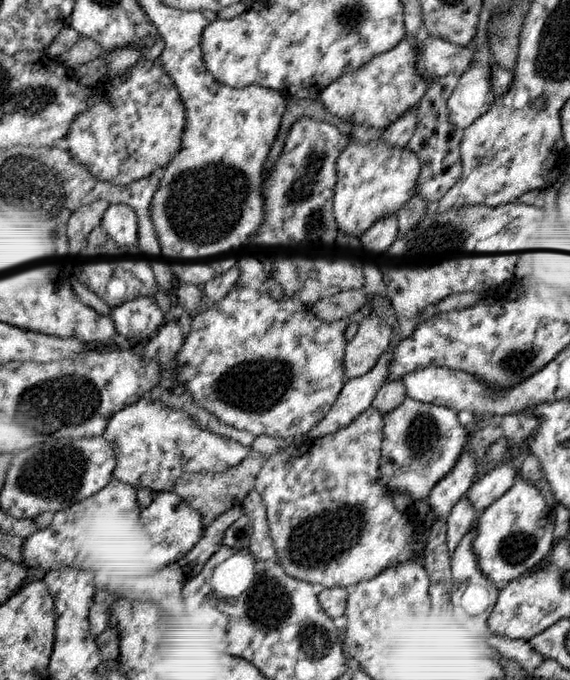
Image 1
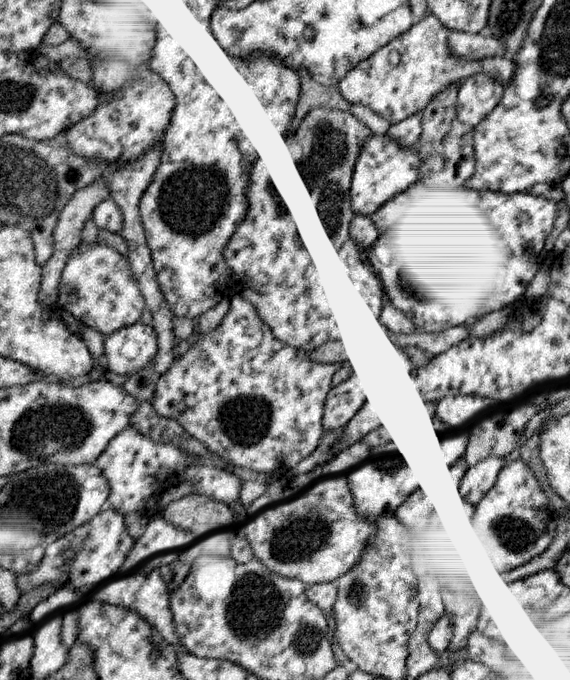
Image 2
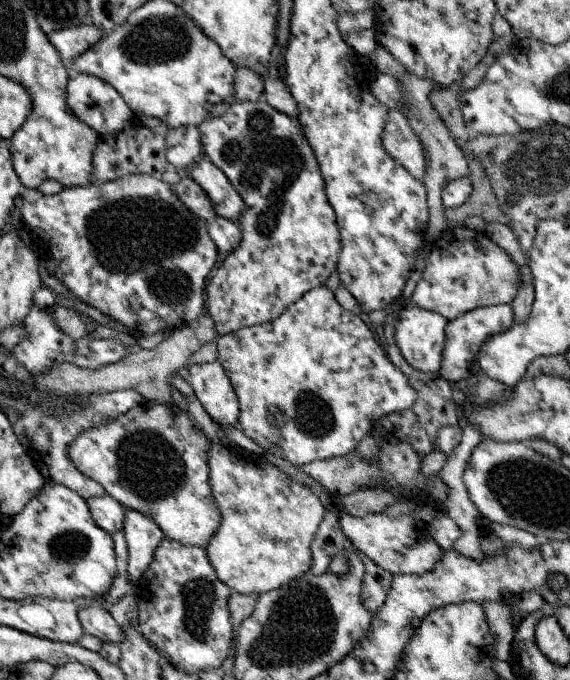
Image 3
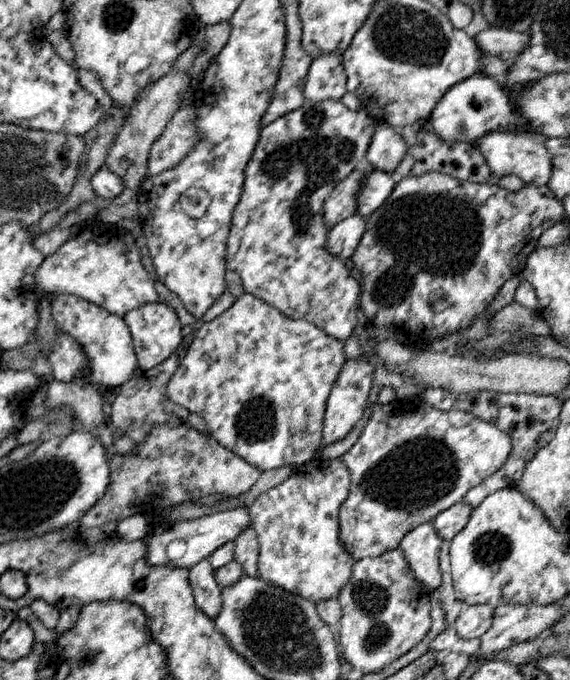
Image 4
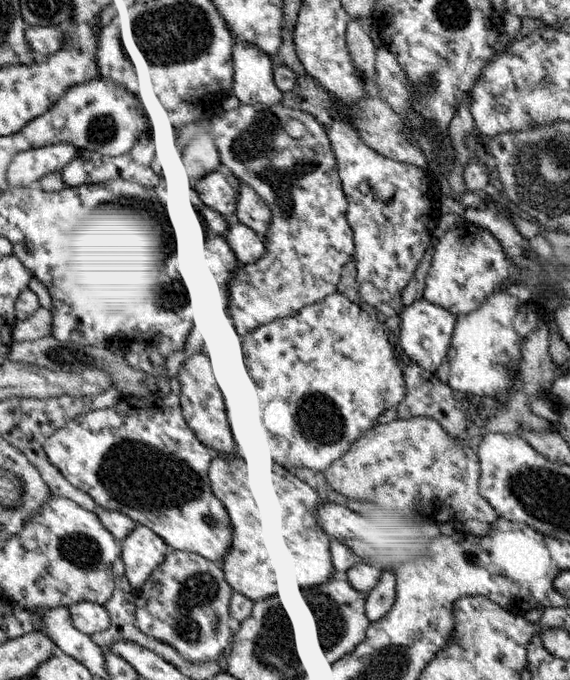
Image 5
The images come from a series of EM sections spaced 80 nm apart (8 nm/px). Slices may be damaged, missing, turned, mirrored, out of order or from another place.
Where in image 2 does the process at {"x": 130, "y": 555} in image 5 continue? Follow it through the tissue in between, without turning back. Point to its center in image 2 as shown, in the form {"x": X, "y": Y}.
{"x": 415, "y": 514}

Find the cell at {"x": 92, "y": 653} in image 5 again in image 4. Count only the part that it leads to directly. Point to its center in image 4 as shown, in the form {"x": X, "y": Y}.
{"x": 514, "y": 624}

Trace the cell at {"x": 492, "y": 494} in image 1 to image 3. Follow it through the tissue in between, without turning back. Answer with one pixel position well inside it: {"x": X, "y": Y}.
{"x": 108, "y": 514}

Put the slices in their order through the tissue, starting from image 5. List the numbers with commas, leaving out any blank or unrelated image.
5, 4, 3, 2, 1

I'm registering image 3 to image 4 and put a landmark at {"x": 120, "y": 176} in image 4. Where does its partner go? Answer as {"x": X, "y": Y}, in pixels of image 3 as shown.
{"x": 444, "y": 177}

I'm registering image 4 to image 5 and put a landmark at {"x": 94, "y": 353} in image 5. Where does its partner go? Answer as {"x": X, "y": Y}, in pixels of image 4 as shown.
{"x": 461, "y": 347}

